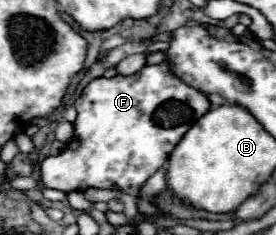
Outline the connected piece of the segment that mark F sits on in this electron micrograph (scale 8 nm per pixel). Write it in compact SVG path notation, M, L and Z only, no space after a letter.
M166 62L158 66L144 66L132 76L98 78L84 88L82 96L76 98L74 106L78 110L78 118L74 122L72 140L68 142L64 152L60 152L58 156L48 156L40 166L44 186L62 192L72 192L86 188L112 188L116 184L120 190L132 196L138 194L138 188L146 178L150 178L158 168L162 168L174 146L190 130L190 124L194 124L210 110L208 98L202 92L182 84L168 70Z

